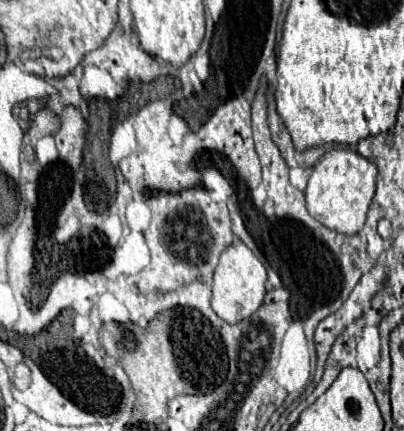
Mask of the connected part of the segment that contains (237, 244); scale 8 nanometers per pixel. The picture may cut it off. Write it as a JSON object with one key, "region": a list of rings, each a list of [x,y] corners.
{"region":[[[234,240],[220,256],[220,262],[214,270],[214,286],[212,286],[212,310],[228,324],[238,324],[250,318],[264,302],[266,296],[266,268],[254,256],[254,252],[244,246],[244,242]]]}

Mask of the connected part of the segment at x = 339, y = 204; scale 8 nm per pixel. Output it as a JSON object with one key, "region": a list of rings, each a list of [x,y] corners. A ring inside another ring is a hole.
{"region":[[[338,148],[322,156],[314,166],[308,188],[306,188],[306,208],[312,218],[322,222],[326,228],[340,234],[358,234],[366,222],[366,212],[376,192],[376,166],[354,150]]]}

